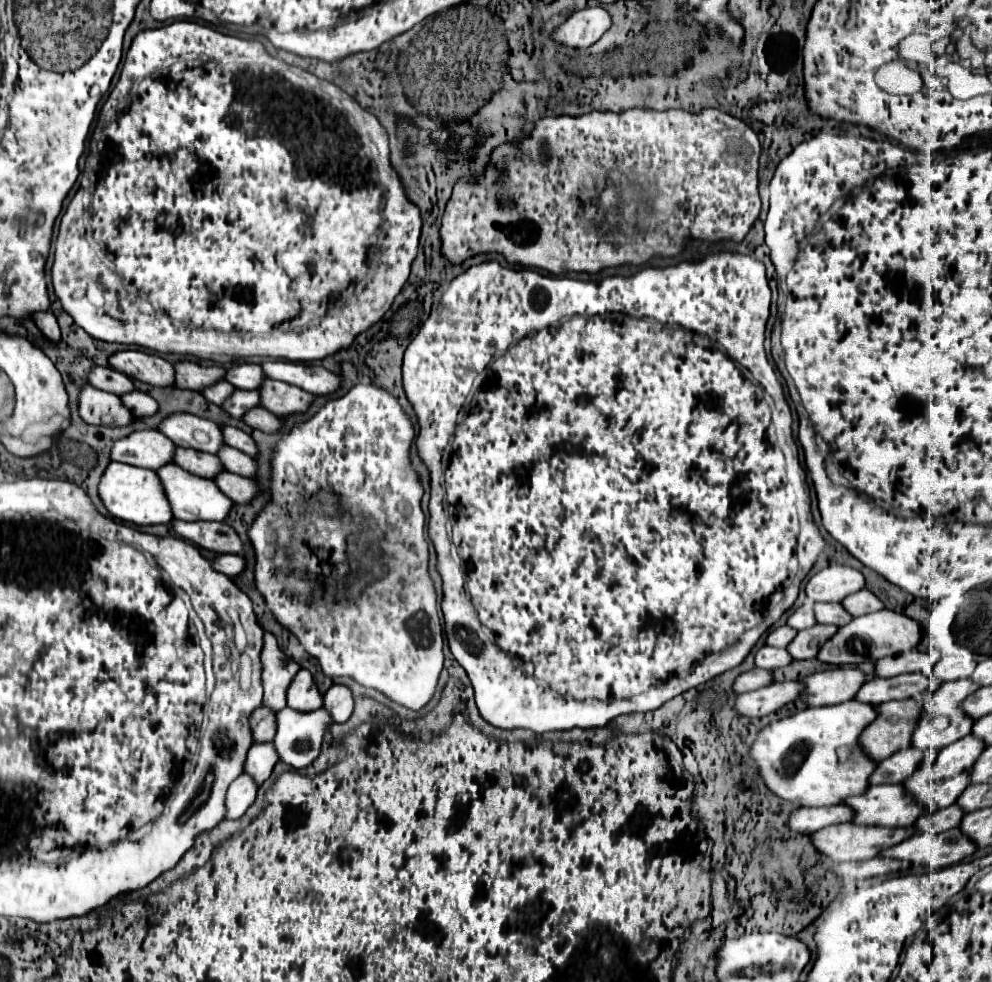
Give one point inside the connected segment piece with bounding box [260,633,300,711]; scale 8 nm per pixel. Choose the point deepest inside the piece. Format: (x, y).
(277, 671)

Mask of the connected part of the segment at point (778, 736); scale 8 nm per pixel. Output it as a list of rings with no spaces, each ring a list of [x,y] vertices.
[[[844,701],[832,707],[808,707],[790,717],[772,721],[754,739],[748,755],[756,763],[766,787],[796,807],[838,805],[848,795],[860,795],[876,763],[856,751],[846,763],[838,763],[838,747],[854,745],[860,731],[872,723],[876,711],[868,703]]]

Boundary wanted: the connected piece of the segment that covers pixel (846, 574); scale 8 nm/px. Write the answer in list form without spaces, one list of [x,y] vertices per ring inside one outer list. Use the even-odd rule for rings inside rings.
[[[830,565],[818,571],[806,583],[810,601],[842,601],[844,595],[856,593],[864,587],[864,575],[846,565]]]

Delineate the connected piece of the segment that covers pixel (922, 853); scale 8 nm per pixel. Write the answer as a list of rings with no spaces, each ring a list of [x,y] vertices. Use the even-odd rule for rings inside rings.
[[[952,829],[938,835],[916,833],[910,839],[904,839],[902,843],[880,851],[880,857],[942,869],[942,867],[960,863],[974,851],[976,851],[974,843],[964,839],[960,829]]]

